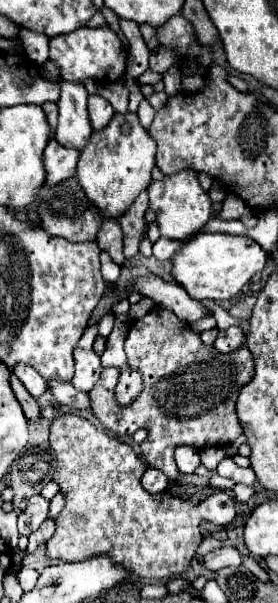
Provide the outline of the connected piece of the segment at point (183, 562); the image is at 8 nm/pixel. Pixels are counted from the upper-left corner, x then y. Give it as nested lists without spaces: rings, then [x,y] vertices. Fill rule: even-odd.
[[[62,414],[50,424],[50,446],[56,452],[56,472],[52,480],[60,486],[64,494],[64,508],[58,514],[56,532],[46,542],[46,558],[60,562],[80,562],[84,558],[108,554],[118,566],[124,566],[130,574],[136,574],[144,580],[168,580],[176,578],[188,570],[190,562],[196,556],[198,546],[202,544],[200,522],[210,520],[214,524],[226,526],[234,520],[234,498],[228,492],[216,492],[206,498],[202,504],[192,504],[171,496],[167,491],[157,495],[148,494],[140,486],[140,478],[148,464],[134,452],[126,442],[112,440],[102,428],[96,428],[90,420],[78,414]]]

